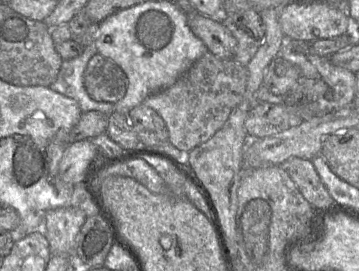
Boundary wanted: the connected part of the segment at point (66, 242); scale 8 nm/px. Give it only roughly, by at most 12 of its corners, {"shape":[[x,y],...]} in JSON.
{"shape":[[71,206],[48,210],[43,231],[51,255],[76,254],[86,215]]}

